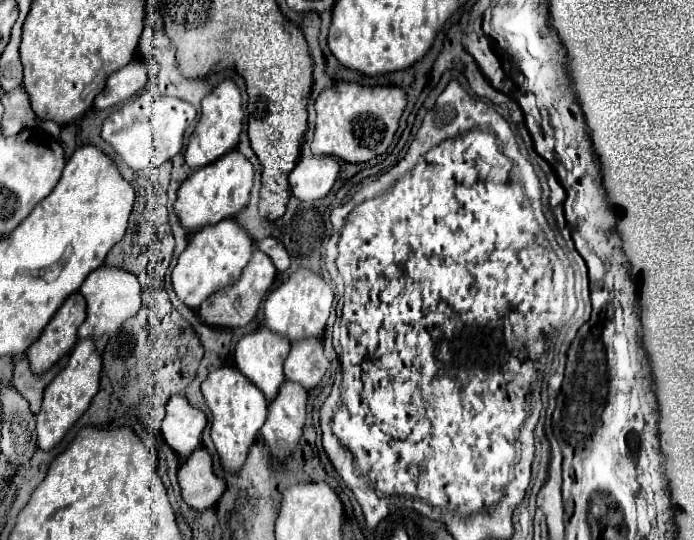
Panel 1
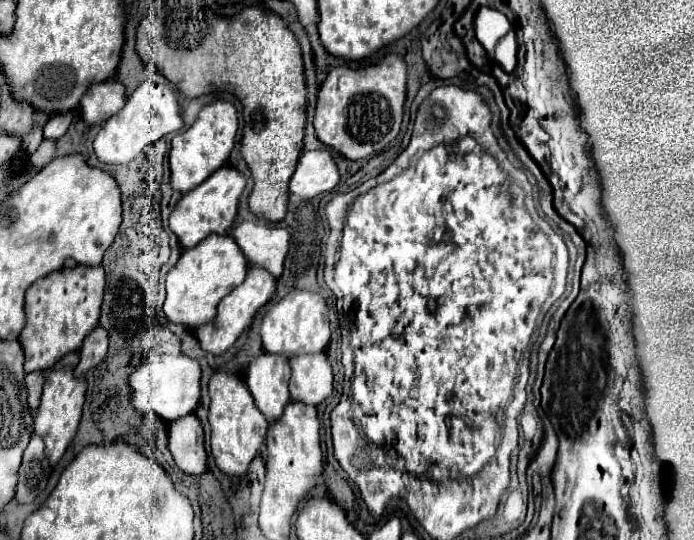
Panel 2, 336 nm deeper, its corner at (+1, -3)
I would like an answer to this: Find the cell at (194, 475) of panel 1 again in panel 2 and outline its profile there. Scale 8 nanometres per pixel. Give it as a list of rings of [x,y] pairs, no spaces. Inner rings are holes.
[[[195,414],[169,424],[169,450],[185,474],[201,476],[207,470],[203,426]]]

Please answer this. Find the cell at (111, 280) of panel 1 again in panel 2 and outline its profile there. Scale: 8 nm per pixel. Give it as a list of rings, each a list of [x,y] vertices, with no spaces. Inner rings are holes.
[[[97,326],[93,328],[81,346],[81,360],[75,366],[75,376],[83,376],[89,368],[95,368],[107,354],[107,330]]]

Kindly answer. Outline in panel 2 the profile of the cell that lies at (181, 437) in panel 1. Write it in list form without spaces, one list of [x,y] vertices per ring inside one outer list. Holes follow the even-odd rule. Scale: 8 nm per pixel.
[[[149,356],[129,378],[133,390],[131,404],[141,412],[155,412],[165,422],[175,422],[187,414],[193,414],[199,406],[199,380],[201,368],[197,360],[187,356]]]

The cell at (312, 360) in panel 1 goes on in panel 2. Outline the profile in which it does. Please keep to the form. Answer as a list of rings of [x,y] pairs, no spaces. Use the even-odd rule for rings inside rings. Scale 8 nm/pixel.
[[[325,352],[293,356],[289,364],[291,364],[291,382],[289,382],[291,400],[317,406],[331,394],[333,370]]]

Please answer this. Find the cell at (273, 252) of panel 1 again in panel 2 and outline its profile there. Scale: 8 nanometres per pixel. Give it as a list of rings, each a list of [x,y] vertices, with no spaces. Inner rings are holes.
[[[241,222],[231,236],[243,250],[249,264],[267,268],[275,278],[283,272],[283,262],[289,250],[289,232],[283,228],[261,226],[257,222]]]

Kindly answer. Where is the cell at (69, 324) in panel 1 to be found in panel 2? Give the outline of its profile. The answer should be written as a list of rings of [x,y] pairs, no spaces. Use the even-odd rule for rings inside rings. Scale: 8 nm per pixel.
[[[101,266],[63,268],[33,282],[25,292],[25,328],[19,344],[25,352],[25,372],[49,370],[57,360],[81,348],[83,338],[99,324],[99,310],[103,302],[105,274]]]

